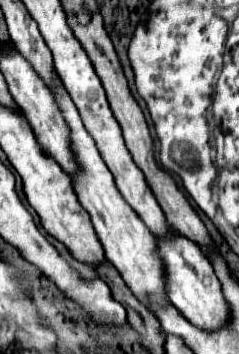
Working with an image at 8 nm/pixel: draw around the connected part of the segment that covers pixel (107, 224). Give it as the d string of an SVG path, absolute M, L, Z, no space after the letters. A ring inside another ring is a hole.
M55 77L55 81L51 83L51 95L69 127L71 151L73 151L73 157L77 163L77 171L71 175L75 195L77 195L79 203L83 205L83 209L91 217L91 223L95 227L99 243L103 245L107 261L113 261L115 269L121 273L123 281L127 283L127 287L133 291L135 297L139 297L139 299L151 297L153 301L167 301L165 289L163 289L163 265L155 253L155 237L151 237L151 231L147 229L147 225L141 221L141 217L137 217L137 213L133 213L133 209L129 209L127 201L115 189L113 175L103 165L97 145L95 145L93 137L87 133L87 129L79 117L79 111L77 111L75 103L71 101L69 93L65 91L59 77Z

